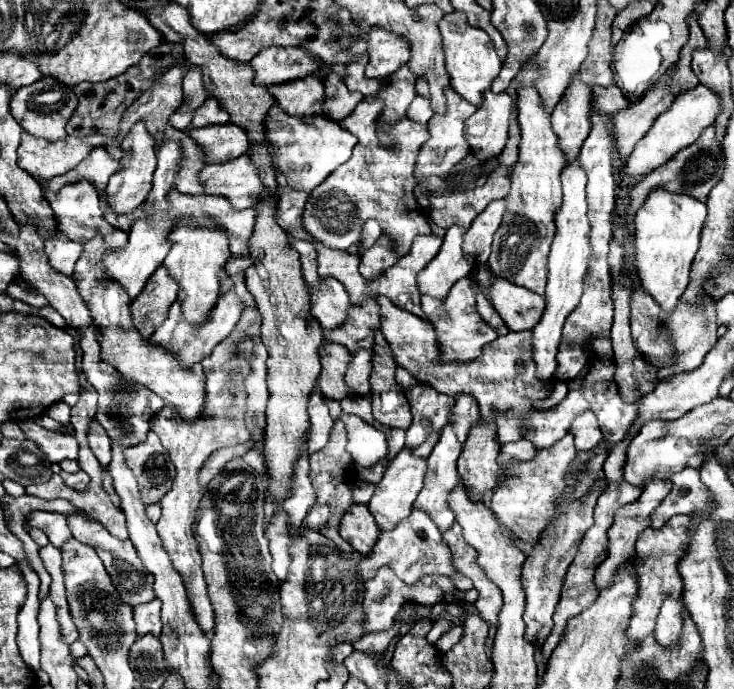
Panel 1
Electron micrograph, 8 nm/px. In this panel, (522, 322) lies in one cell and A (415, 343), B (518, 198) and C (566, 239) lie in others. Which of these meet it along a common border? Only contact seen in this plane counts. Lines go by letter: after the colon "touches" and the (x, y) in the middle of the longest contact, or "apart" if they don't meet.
A: touches (519, 330)
B: touches (519, 285)
C: touches (542, 313)

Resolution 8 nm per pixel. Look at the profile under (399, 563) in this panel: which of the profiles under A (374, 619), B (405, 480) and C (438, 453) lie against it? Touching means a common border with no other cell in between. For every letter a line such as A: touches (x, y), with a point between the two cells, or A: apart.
A: touches (394, 574)
B: touches (398, 522)
C: touches (430, 517)

